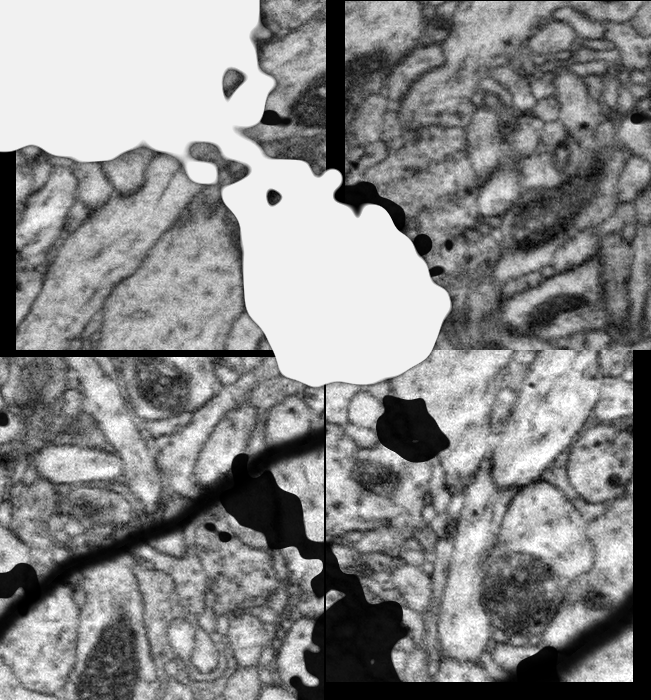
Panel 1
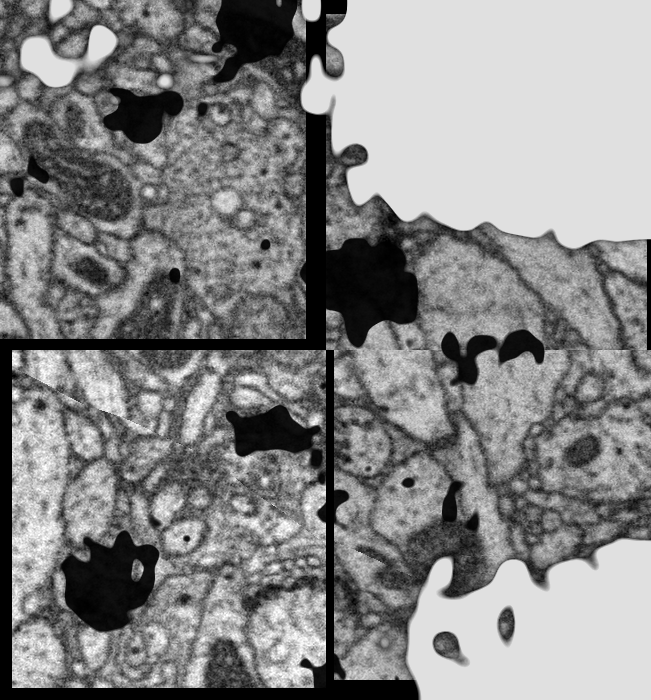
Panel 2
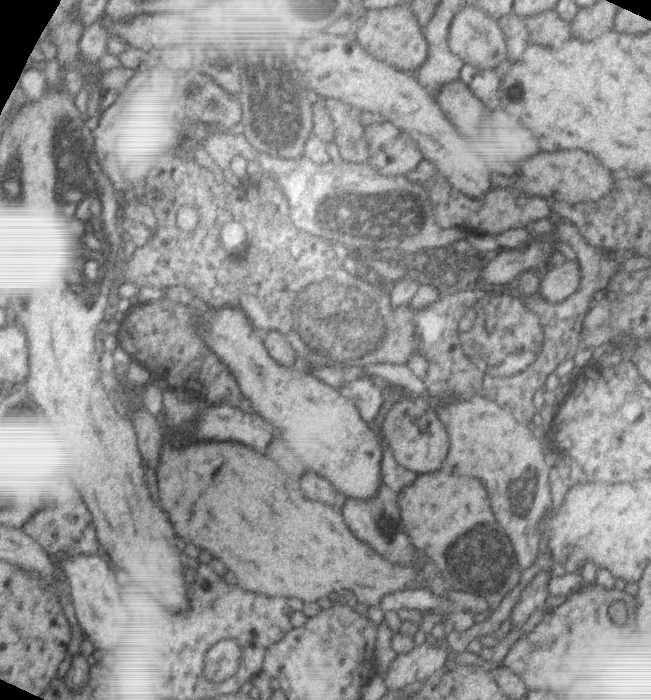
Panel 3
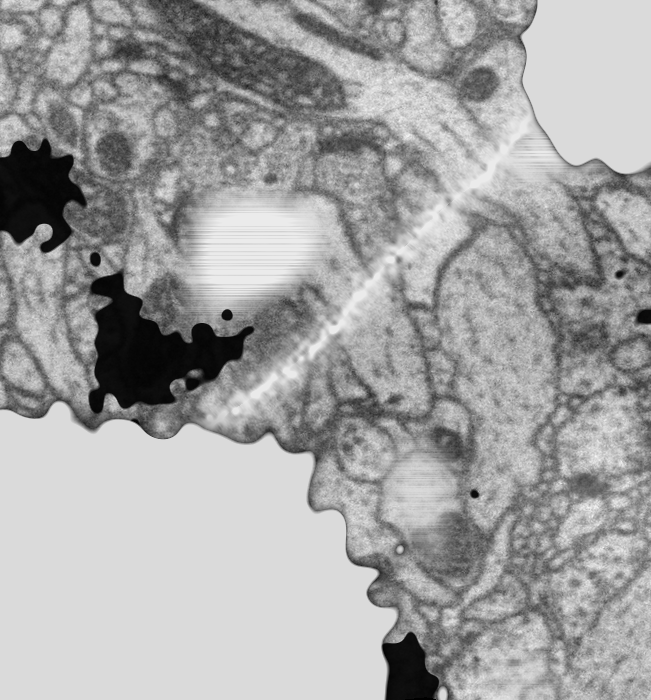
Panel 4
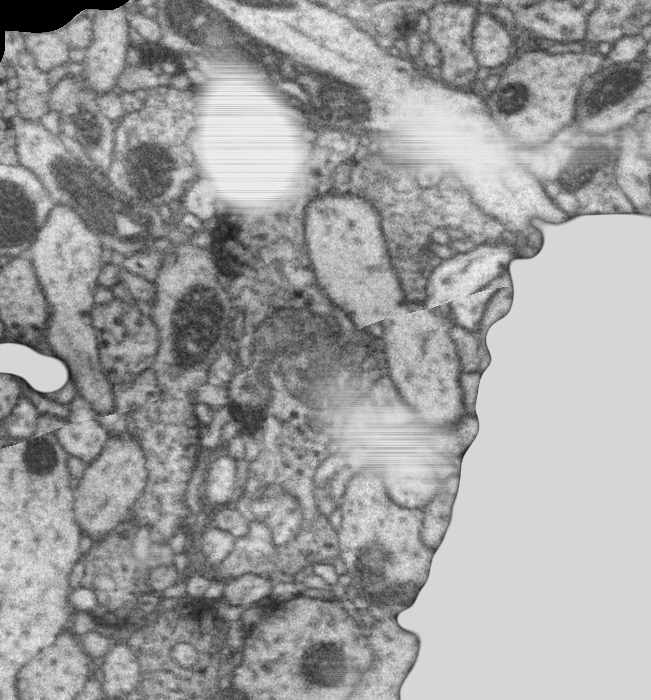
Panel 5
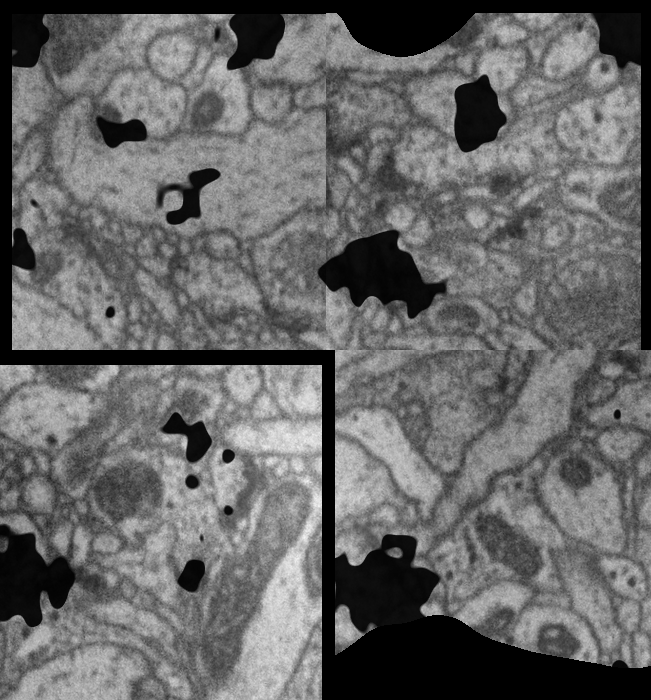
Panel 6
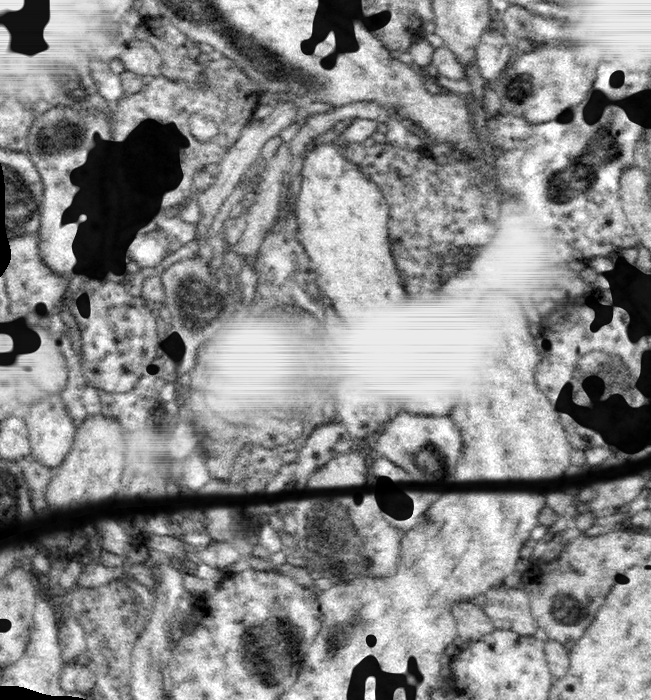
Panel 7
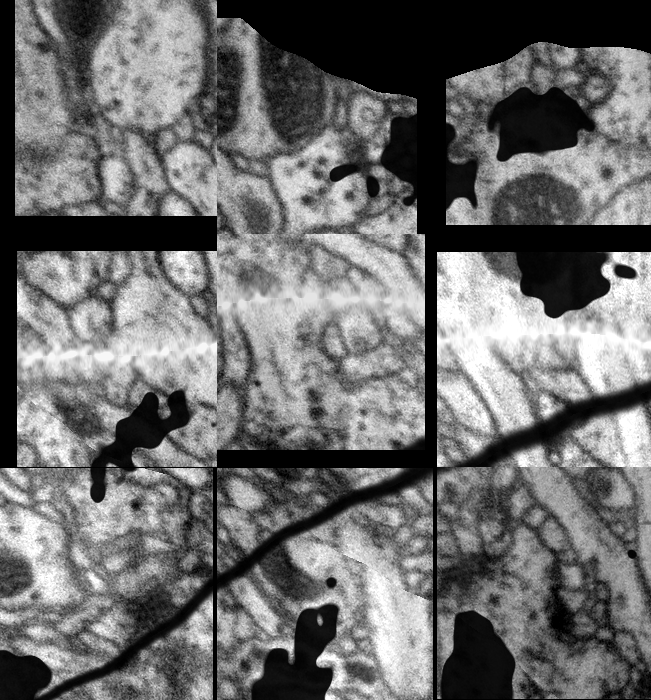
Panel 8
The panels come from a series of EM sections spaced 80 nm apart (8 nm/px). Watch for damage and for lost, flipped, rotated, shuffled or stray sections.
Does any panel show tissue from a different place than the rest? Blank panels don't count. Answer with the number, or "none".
8

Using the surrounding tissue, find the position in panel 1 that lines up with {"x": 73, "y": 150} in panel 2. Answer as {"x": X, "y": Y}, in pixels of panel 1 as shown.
{"x": 566, "y": 177}

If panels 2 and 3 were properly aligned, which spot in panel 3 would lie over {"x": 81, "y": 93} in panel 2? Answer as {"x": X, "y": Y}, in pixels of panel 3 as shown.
{"x": 196, "y": 60}

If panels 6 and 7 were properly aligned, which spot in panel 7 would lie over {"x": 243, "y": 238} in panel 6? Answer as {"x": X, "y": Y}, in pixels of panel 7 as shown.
{"x": 570, "y": 454}

